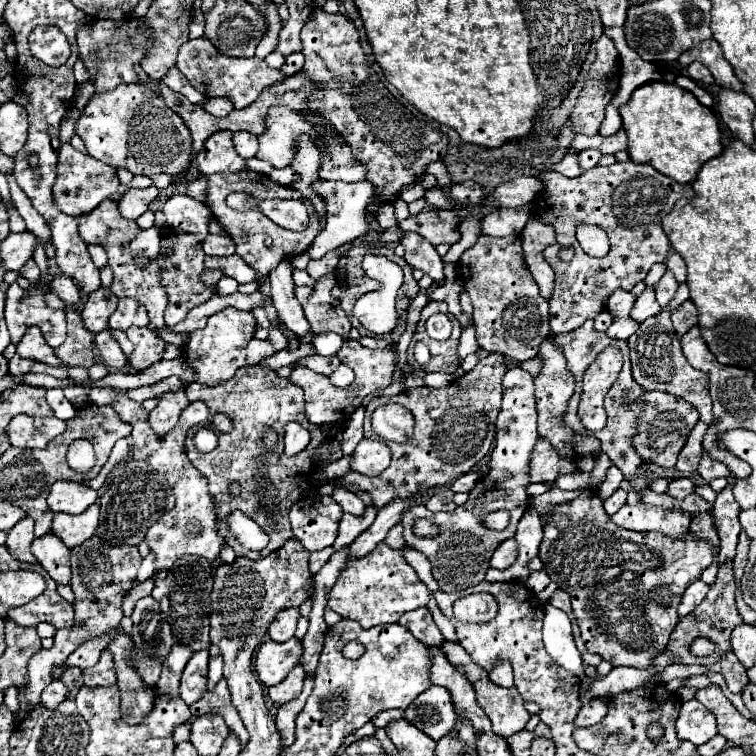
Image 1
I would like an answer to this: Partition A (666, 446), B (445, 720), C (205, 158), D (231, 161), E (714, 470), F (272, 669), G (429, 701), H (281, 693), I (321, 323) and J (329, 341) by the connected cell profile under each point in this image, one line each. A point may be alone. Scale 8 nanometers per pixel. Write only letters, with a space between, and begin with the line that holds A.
A
B G
C D
E
F
H
I
J

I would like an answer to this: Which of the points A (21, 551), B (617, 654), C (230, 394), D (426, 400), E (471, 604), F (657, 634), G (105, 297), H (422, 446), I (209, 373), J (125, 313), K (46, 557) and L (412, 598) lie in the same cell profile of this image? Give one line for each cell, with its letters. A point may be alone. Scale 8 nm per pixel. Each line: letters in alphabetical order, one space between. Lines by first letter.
A
B F
C
D H
E
G
I
J
K
L

